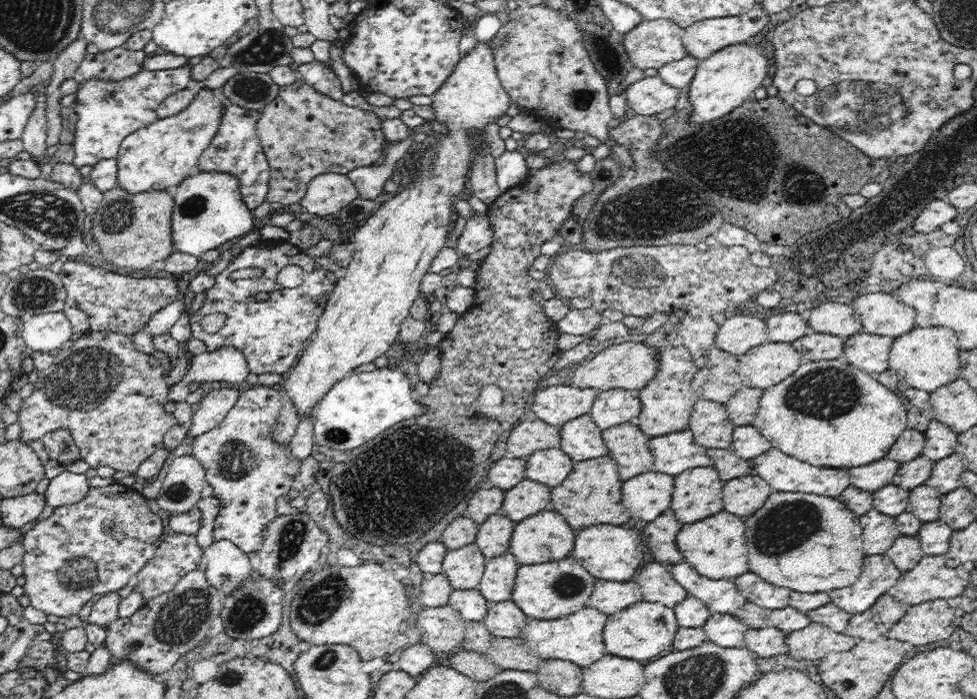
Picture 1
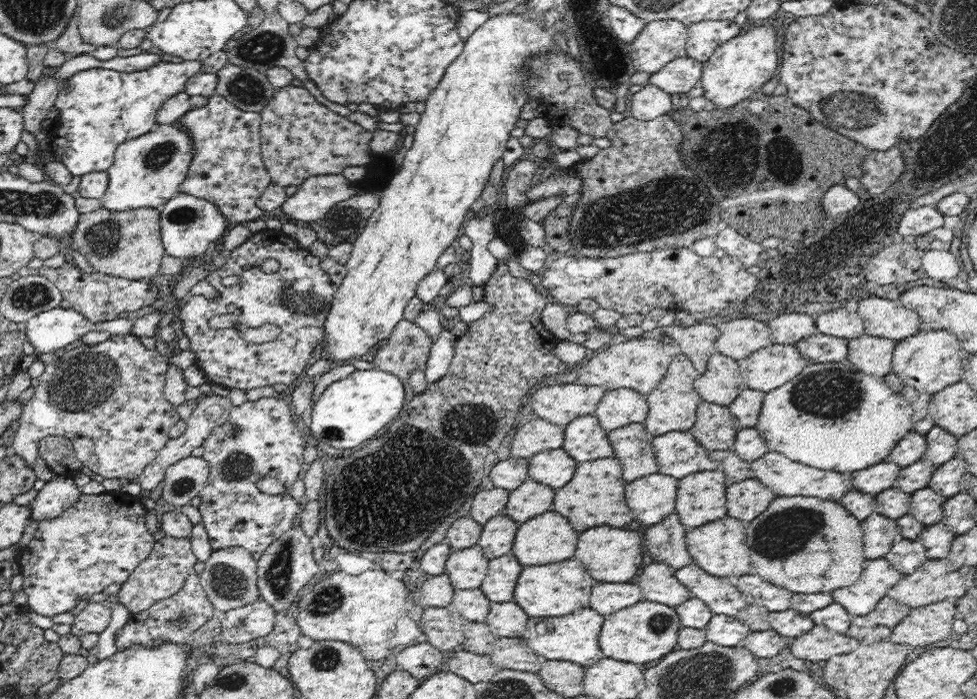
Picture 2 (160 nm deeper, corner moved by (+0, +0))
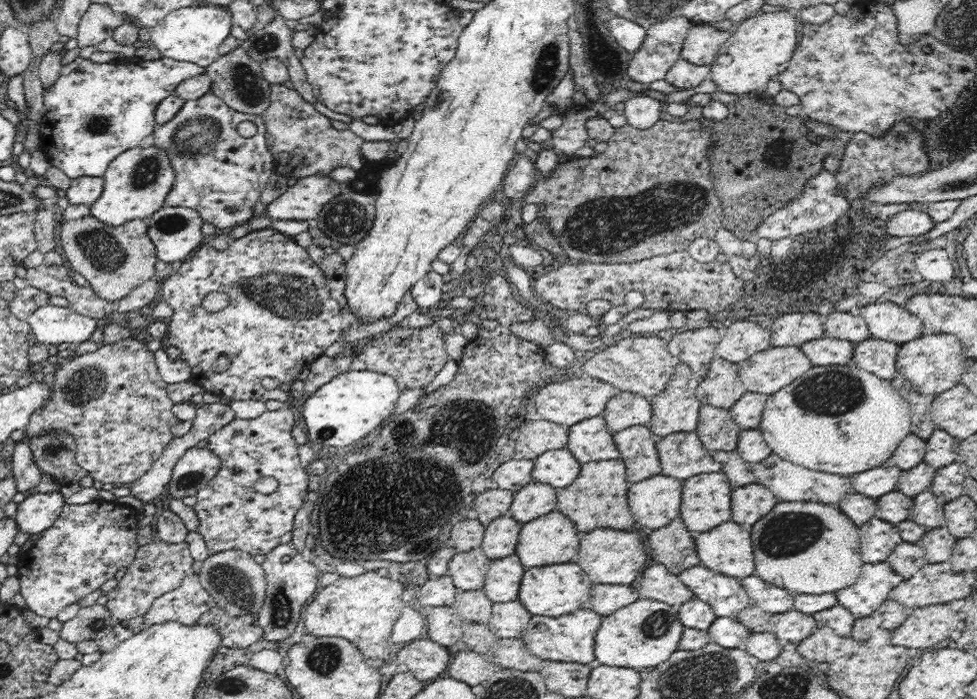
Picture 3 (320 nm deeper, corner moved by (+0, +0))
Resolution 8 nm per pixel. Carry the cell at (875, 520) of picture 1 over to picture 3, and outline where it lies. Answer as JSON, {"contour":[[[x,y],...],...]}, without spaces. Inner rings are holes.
{"contour":[[[878,517],[867,520],[859,526],[861,559],[864,563],[886,562],[888,556],[899,544],[904,543],[895,524]]]}

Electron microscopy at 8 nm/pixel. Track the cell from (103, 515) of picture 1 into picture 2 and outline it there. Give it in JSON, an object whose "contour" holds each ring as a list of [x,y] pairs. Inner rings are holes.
{"contour":[[[118,490],[100,495],[80,495],[62,516],[40,521],[34,538],[16,559],[23,578],[22,590],[27,594],[26,609],[53,617],[72,610],[80,600],[102,592],[110,584],[126,582],[136,566],[148,558],[155,544],[154,535],[146,529],[147,513],[139,497]]]}

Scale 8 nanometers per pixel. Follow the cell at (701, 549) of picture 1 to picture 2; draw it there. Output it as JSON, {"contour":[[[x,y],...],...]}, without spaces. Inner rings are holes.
{"contour":[[[729,515],[698,528],[689,528],[685,536],[688,552],[694,562],[712,576],[729,577],[735,580],[744,575],[752,575],[754,570],[751,552],[744,530],[746,530],[744,522]]]}

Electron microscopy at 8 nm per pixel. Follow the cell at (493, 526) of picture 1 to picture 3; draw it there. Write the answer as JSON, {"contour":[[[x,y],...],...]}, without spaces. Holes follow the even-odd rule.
{"contour":[[[509,515],[500,516],[485,525],[481,549],[490,559],[501,559],[515,554],[522,523]]]}

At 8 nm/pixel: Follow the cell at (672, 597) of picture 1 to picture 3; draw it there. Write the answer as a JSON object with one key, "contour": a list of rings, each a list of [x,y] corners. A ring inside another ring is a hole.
{"contour":[[[662,563],[644,570],[637,591],[639,598],[659,600],[677,607],[694,598],[693,592],[679,579],[679,575],[672,574]]]}

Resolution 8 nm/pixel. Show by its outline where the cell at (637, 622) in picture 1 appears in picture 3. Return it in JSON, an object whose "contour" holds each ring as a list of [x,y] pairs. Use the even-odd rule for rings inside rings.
{"contour":[[[635,600],[614,614],[603,617],[594,638],[595,664],[640,671],[666,662],[679,649],[685,626],[678,617],[678,607],[659,600]]]}

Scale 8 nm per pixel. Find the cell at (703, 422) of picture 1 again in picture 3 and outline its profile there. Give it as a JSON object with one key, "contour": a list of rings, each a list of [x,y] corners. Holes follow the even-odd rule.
{"contour":[[[702,405],[695,431],[709,451],[730,452],[737,447],[742,429],[734,422],[729,409]]]}

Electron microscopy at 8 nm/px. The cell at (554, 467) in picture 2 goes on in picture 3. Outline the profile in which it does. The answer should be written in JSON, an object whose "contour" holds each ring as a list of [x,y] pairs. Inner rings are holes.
{"contour":[[[567,448],[543,452],[533,462],[533,480],[557,490],[570,486],[578,478],[582,466]]]}

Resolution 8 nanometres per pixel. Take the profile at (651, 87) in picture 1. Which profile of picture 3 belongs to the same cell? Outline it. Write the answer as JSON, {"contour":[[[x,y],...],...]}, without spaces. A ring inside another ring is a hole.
{"contour":[[[640,95],[622,103],[622,113],[626,117],[626,124],[638,130],[646,130],[655,125],[659,121],[660,112],[666,105],[666,103],[660,103],[650,97]]]}

